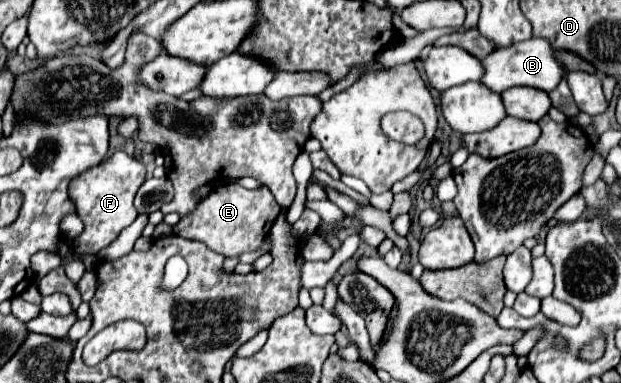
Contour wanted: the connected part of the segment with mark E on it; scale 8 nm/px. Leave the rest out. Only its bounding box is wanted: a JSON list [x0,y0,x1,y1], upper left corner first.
[174,182,278,258]

